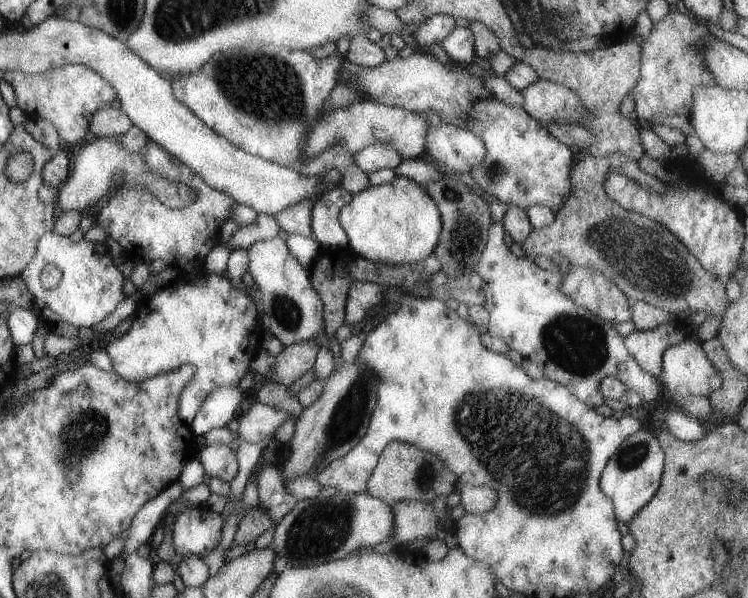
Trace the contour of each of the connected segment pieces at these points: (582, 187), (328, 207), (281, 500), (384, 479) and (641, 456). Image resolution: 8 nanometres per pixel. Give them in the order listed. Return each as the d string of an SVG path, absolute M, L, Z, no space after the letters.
M614 153L609 157L597 157L583 154L581 160L572 168L570 173L571 191L562 206L555 212L554 220L542 228L532 229L521 247L530 259L535 257L554 258L560 254L565 265L580 266L595 269L609 278L626 296L629 304L646 301L657 306L660 310L677 317L677 312L689 309L703 310L706 316L722 316L731 303L725 292L726 281L708 272L701 262L682 244L678 237L659 221L638 214L636 211L624 208L609 197L605 189L605 180L609 172L627 176L630 180L643 183L653 183L658 193L666 193L666 183L642 171L635 162L621 154Z
M336 186L315 201L311 210L311 236L320 246L334 249L348 247L347 234L339 223L339 214L352 197L353 194L344 187Z
M258 462L256 470L261 473L257 476L258 506L273 522L278 524L283 516L286 516L298 502L297 496L290 494L285 489L285 482L276 464L263 464Z
M394 441L390 443L366 483L365 492L373 497L382 499L392 506L400 501L419 500L433 503L437 496L447 498L450 492L458 486L457 476L450 472L443 460L434 453L415 447L413 444Z
M642 430L626 437L613 458L604 467L601 474L600 486L602 492L613 500L615 517L620 522L627 522L637 514L641 508L658 490L661 474L664 470L665 454L658 444L652 430Z

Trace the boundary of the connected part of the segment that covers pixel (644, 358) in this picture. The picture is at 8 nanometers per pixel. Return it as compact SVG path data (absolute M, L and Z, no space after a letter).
M678 319L659 324L650 330L635 330L624 339L624 344L640 368L658 379L664 351L689 338L689 332L687 322Z

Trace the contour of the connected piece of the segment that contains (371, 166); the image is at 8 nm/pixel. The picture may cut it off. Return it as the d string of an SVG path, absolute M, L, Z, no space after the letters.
M386 143L366 145L353 159L357 168L366 174L382 168L395 169L403 161L398 152Z

